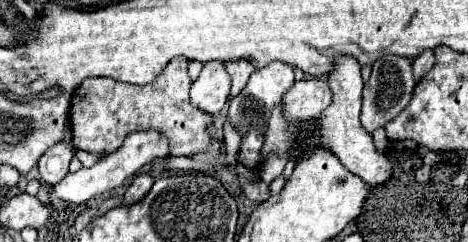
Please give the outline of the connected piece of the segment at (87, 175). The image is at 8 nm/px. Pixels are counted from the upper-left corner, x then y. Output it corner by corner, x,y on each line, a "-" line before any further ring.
149,129
149,131
133,131
125,143
121,145
119,151
115,153
109,153
107,157
99,159
93,167
81,167
77,173
69,173
61,183
57,183
51,193
63,201
69,201
69,203
75,203
75,205
81,205
85,201
89,201
93,195
97,193
103,193
103,191
109,191
117,185
121,185
127,177
135,175
141,167
145,165
151,165
155,159
165,159
169,155
169,141
167,137
163,137
159,131
155,129

